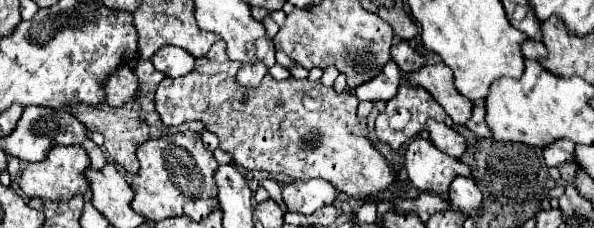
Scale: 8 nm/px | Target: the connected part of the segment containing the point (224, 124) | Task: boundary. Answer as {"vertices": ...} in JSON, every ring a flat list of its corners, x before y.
{"vertices":[[217,38,211,50,195,60,195,68,179,78,165,78,155,94,157,112,165,126,179,126,189,120,201,120,207,124,207,130,217,134,219,148,229,152,233,162,245,170,267,170,281,172,291,178,309,180,323,178,335,186,337,192,345,192,353,198,363,198,377,194,393,184,397,184,395,174,387,166,385,158,371,146,367,136,365,118,357,116,357,98,351,92,337,94,333,86,325,86,321,80,295,80,287,78,275,82,269,74,265,76,261,88,243,90,235,76,241,68,239,62,233,62,225,54,223,40]]}

